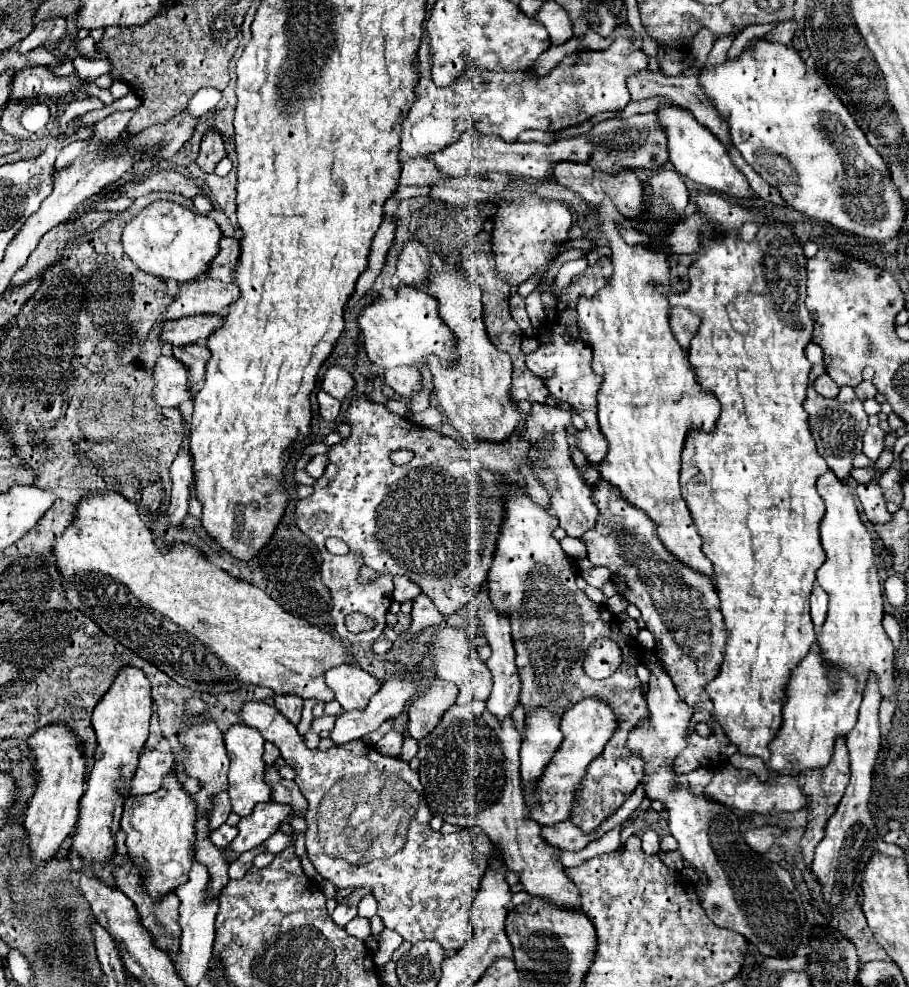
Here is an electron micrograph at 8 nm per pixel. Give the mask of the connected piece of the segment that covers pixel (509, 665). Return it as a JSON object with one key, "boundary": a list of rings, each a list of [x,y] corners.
{"boundary":[[[491,602],[479,604],[477,610],[473,610],[469,614],[479,618],[481,626],[483,626],[483,634],[487,638],[487,644],[493,650],[491,658],[487,660],[487,668],[491,670],[491,676],[493,676],[493,690],[491,690],[491,694],[487,698],[487,708],[495,716],[507,716],[507,714],[513,712],[515,704],[519,702],[519,690],[521,690],[521,682],[519,682],[519,674],[517,674],[517,666],[515,666],[515,650],[513,650],[513,640],[511,640],[509,616],[501,614]]]}

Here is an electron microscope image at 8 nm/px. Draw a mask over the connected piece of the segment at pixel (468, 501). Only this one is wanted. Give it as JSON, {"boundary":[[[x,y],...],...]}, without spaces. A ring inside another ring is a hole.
{"boundary":[[[367,396],[355,398],[347,406],[343,422],[351,426],[351,436],[329,448],[329,464],[323,476],[315,480],[313,494],[309,498],[297,500],[295,520],[299,530],[319,548],[321,580],[331,592],[331,618],[335,622],[337,634],[351,642],[373,642],[385,628],[385,612],[391,604],[393,576],[397,574],[403,574],[419,584],[421,590],[433,600],[437,610],[445,616],[459,610],[481,590],[481,582],[487,578],[487,568],[493,556],[497,524],[501,524],[501,490],[495,486],[495,482],[499,478],[505,478],[525,488],[525,480],[519,474],[519,464],[527,460],[525,456],[529,442],[523,440],[521,434],[517,434],[517,438],[511,438],[511,444],[477,442],[477,456],[469,456],[469,448],[461,448],[453,438],[441,436],[429,428],[421,428],[409,418],[389,412],[383,402],[373,402]],[[401,448],[413,450],[415,456],[411,462],[395,466],[389,456]],[[333,536],[341,538],[351,548],[351,554],[329,554],[325,548],[325,540]],[[361,556],[363,564],[371,566],[379,574],[371,582],[359,580]],[[351,612],[365,614],[375,622],[375,626],[369,632],[349,632],[345,626],[345,618]]]}

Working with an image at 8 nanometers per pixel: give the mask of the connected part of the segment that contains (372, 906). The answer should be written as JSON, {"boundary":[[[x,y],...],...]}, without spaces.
{"boundary":[[[363,896],[361,902],[359,902],[359,916],[365,916],[365,918],[371,918],[375,916],[377,912],[377,900],[373,896]]]}

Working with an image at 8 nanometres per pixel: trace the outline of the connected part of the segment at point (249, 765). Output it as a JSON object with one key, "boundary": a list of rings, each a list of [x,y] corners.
{"boundary":[[[233,724],[223,734],[223,738],[225,738],[227,756],[231,760],[231,768],[229,768],[229,788],[227,788],[229,798],[231,798],[231,808],[239,816],[249,816],[259,802],[271,800],[271,790],[263,782],[265,762],[261,760],[261,754],[263,754],[265,740],[263,740],[261,732],[257,732],[257,728],[251,728],[247,724]]]}

